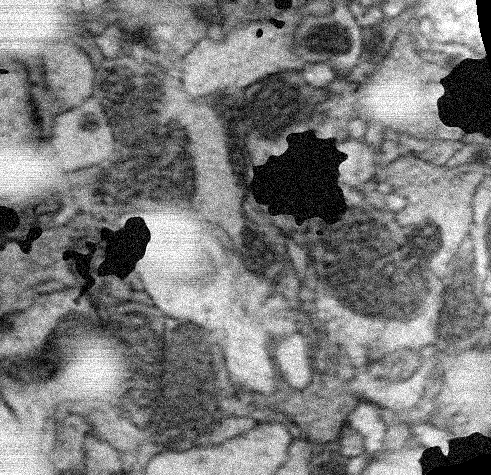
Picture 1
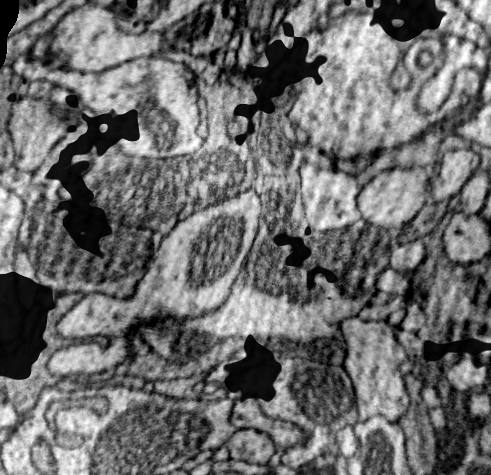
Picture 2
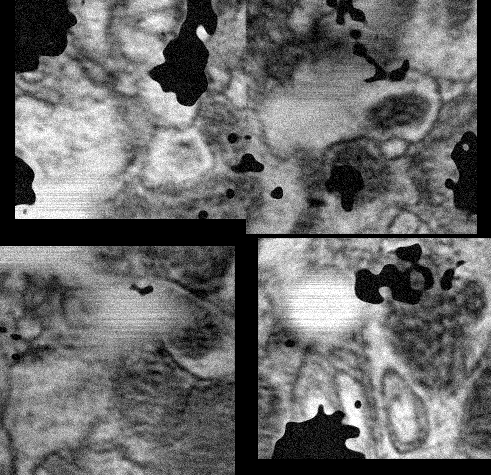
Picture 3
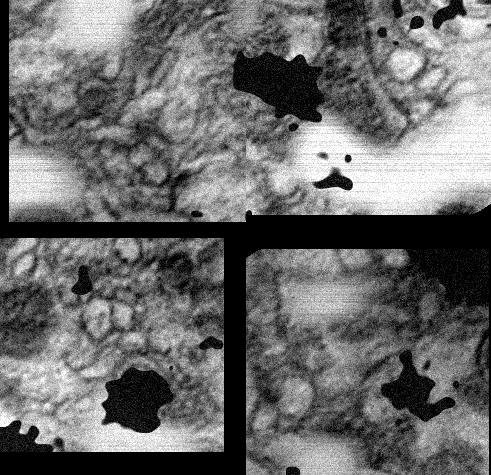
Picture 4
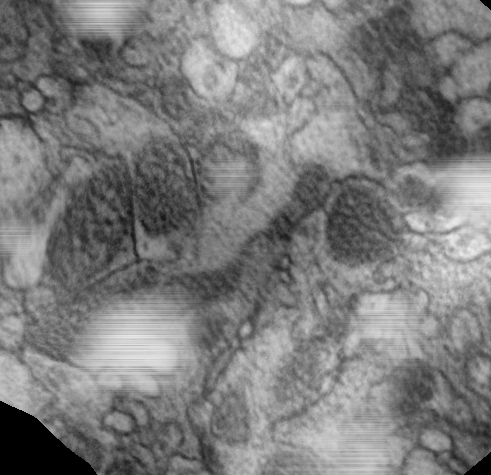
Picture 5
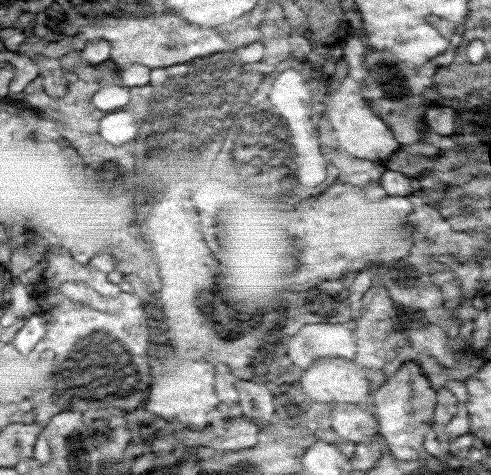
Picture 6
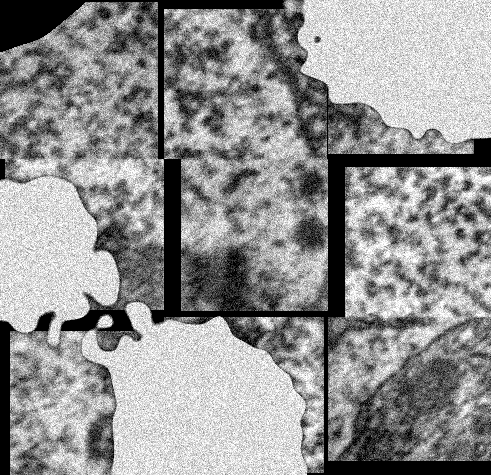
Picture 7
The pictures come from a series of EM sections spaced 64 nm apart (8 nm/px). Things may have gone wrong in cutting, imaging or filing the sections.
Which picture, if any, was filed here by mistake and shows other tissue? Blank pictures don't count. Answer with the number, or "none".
7

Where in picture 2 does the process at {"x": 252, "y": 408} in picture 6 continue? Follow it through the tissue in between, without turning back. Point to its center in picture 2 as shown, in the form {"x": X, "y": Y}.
{"x": 395, "y": 283}

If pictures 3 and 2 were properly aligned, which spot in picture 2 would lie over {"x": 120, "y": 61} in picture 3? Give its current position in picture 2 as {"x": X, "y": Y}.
{"x": 436, "y": 149}

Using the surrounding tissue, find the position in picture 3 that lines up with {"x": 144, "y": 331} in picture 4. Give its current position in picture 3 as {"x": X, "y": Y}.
{"x": 450, "y": 251}

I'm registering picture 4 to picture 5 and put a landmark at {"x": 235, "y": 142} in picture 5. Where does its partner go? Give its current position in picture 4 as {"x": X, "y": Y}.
{"x": 435, "y": 470}

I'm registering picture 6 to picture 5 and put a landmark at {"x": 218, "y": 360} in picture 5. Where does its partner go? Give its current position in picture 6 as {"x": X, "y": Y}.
{"x": 80, "y": 170}

